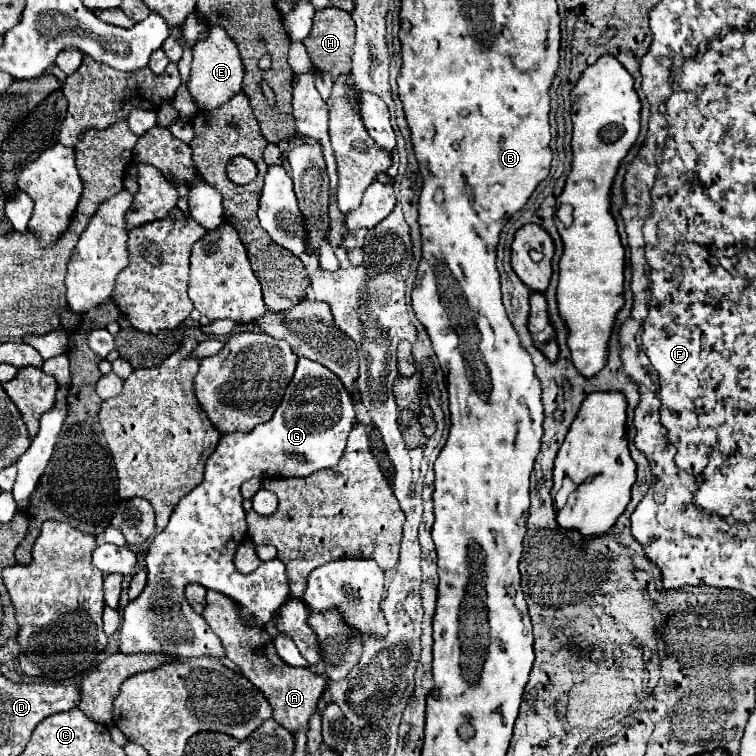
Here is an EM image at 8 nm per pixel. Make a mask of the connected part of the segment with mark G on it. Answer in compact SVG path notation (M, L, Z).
M298 358L298 366L296 366L296 372L294 372L294 378L292 378L292 382L288 384L286 394L284 394L282 402L278 404L274 416L272 416L268 422L256 426L252 432L232 432L232 434L224 434L224 436L220 438L216 450L214 450L214 452L208 456L208 460L206 460L206 466L204 466L204 480L202 480L202 482L200 482L190 494L186 494L186 496L176 504L176 508L174 508L174 512L172 512L172 516L170 516L168 526L166 526L162 532L158 532L156 538L152 540L150 550L148 550L148 556L146 556L148 584L146 584L144 592L142 592L134 602L130 602L130 604L124 608L124 614L122 614L122 624L120 624L120 652L124 652L124 654L136 654L136 652L164 652L164 654L178 656L180 660L193 657L199 658L202 656L210 656L214 658L225 657L226 652L224 648L222 648L222 644L220 644L220 638L208 628L206 620L204 620L201 615L194 612L194 610L190 610L190 606L188 606L188 602L186 602L186 598L184 598L184 588L186 588L188 584L192 584L192 582L196 582L196 584L204 584L204 586L210 588L210 590L216 590L216 592L220 592L220 594L230 596L234 602L238 602L238 604L244 608L244 610L240 610L242 614L248 614L248 618L256 618L256 624L258 624L258 626L264 626L264 624L266 624L266 622L268 622L268 620L270 620L270 618L272 618L272 616L274 616L274 614L286 604L286 602L288 602L288 598L290 598L290 588L288 588L285 572L286 566L284 566L284 563L278 558L262 562L253 574L240 574L240 572L236 570L236 566L234 566L234 552L236 552L238 544L246 538L246 532L248 532L248 528L246 528L246 512L244 512L244 508L242 508L240 484L242 484L244 480L248 480L248 478L306 478L306 476L310 476L310 474L316 472L316 470L322 470L322 468L334 468L334 466L338 464L342 452L344 452L346 438L348 438L348 434L350 434L352 428L354 428L354 402L352 402L352 396L348 394L348 390L344 388L344 384L340 382L340 378L338 378L336 374L332 374L328 368L324 368L322 364L316 364L314 360Z

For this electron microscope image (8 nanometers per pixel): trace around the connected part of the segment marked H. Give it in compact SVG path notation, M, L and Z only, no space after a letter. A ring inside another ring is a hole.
M326 8L314 14L314 26L310 36L304 40L304 46L314 62L318 72L328 72L334 80L340 74L348 74L352 68L352 50L354 50L354 20L350 12L338 8Z

